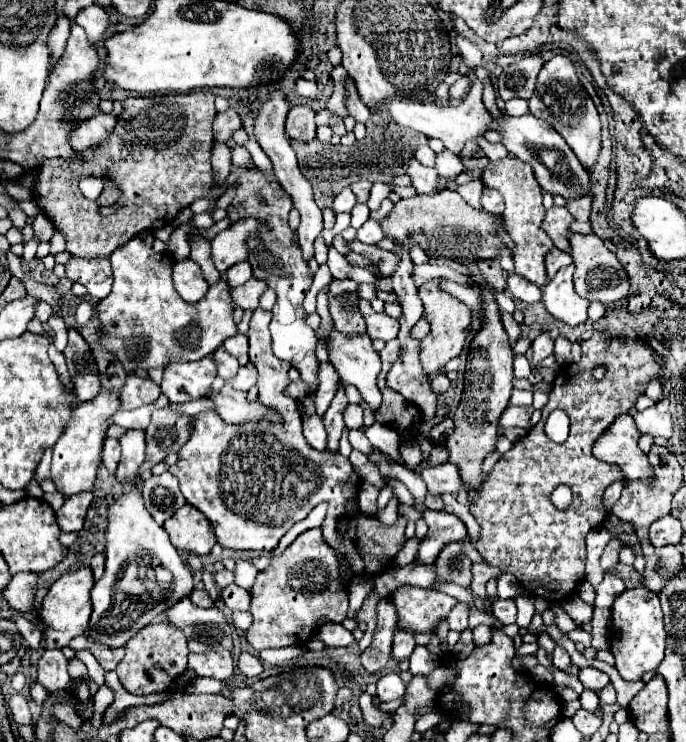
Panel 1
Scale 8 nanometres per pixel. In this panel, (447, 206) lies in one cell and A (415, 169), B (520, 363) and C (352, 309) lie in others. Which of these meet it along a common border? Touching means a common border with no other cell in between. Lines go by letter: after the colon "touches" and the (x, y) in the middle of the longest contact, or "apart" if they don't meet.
A: touches (427, 194)
B: apart
C: apart

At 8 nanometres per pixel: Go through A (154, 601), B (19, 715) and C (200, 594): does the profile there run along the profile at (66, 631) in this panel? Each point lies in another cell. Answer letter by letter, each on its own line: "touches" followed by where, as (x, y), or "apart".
A: touches (92, 607)
B: apart
C: apart

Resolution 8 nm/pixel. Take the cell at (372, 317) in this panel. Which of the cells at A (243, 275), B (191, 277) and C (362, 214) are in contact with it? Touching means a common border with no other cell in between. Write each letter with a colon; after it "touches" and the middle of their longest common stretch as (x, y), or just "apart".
A: apart
B: apart
C: apart

